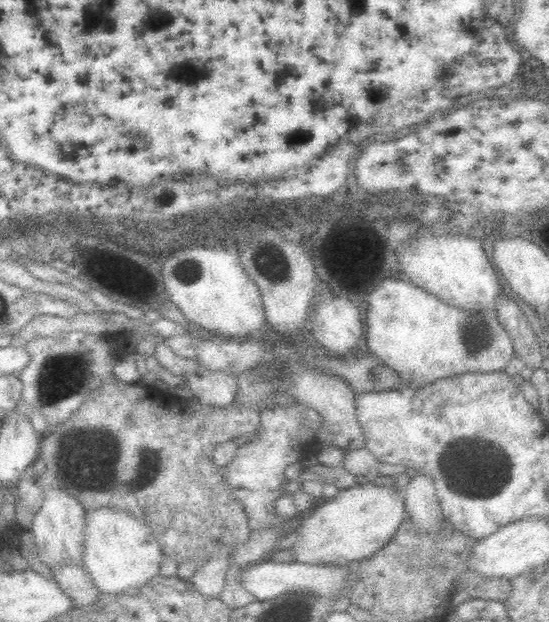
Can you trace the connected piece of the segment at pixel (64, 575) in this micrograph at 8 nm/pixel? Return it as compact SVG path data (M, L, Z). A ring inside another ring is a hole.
M73 564L63 566L55 570L53 576L55 582L65 590L65 594L73 598L71 602L75 606L91 606L101 596L101 592L93 586L93 580L89 578L89 574L85 574L81 566L73 566Z

